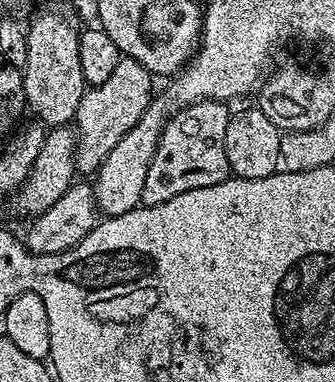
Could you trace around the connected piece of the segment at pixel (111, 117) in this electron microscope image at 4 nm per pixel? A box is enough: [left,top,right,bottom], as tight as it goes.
[72,58,154,177]

